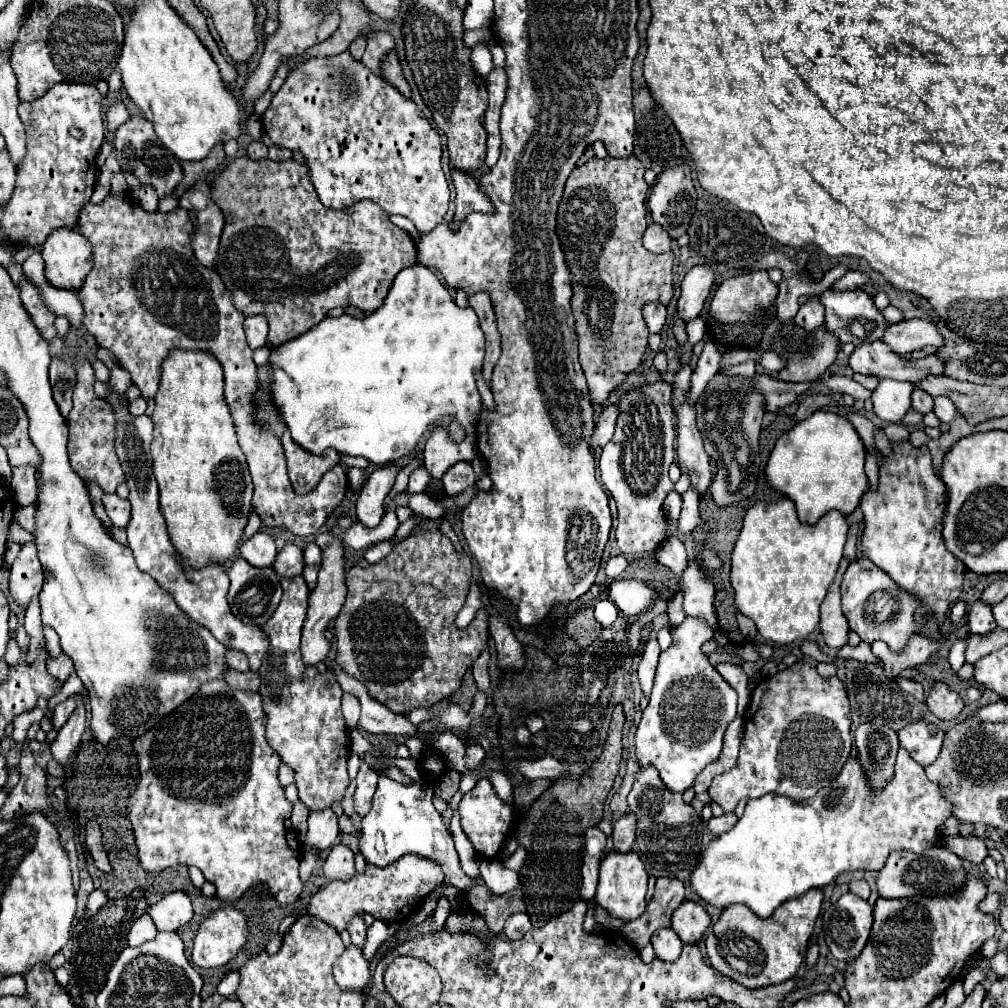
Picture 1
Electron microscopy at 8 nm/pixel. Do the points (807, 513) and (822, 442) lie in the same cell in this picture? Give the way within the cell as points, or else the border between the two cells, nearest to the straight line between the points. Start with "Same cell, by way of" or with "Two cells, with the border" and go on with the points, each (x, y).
Same cell, by way of (797, 493)

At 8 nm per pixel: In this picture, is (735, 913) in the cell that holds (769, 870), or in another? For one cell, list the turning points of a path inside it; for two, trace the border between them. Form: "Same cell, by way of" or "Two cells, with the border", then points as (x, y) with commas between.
Two cells, with the border (722, 909), (727, 908), (730, 904), (740, 903), (748, 906), (756, 916), (767, 918)

